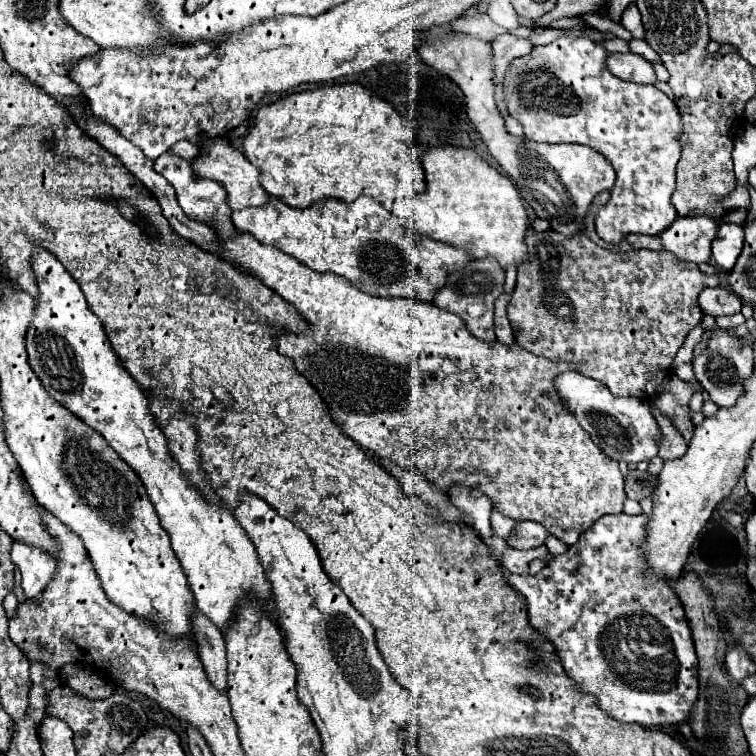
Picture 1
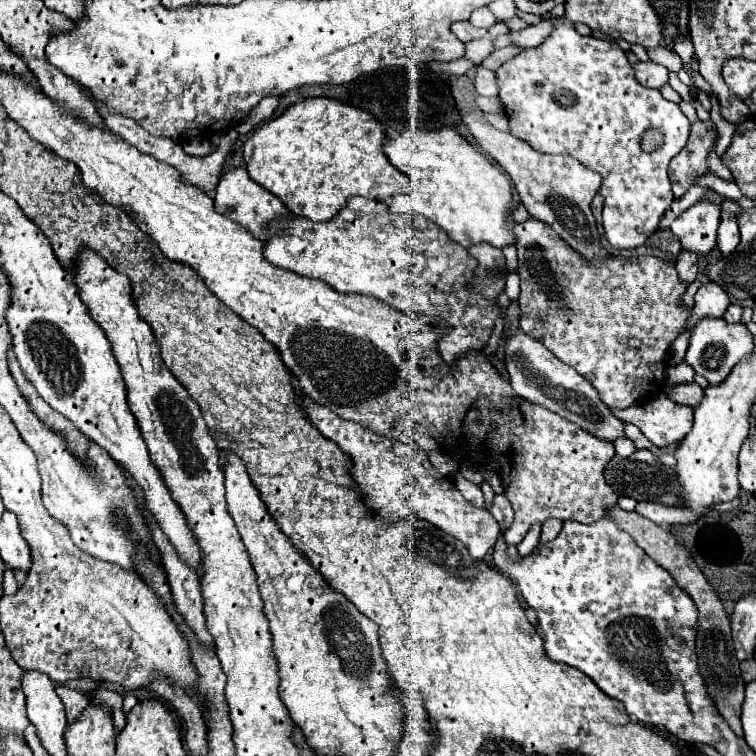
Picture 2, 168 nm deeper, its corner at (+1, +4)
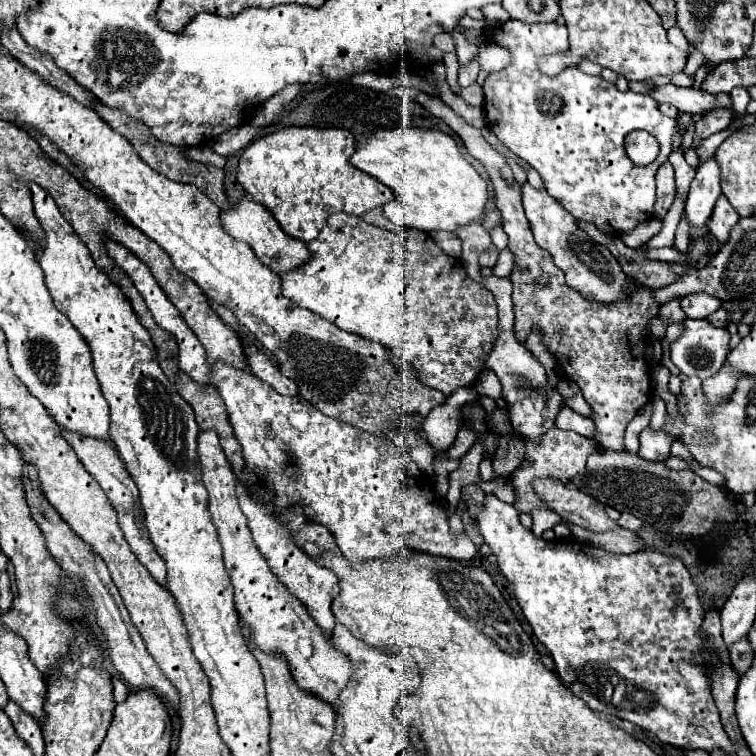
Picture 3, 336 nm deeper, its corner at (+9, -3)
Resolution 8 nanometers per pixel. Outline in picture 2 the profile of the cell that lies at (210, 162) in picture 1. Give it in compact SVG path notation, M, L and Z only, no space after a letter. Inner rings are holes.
M243 166L229 168L221 176L219 186L217 186L217 194L215 194L215 208L217 208L217 212L221 212L221 214L229 216L231 220L237 220L241 226L249 228L249 232L253 232L253 236L257 236L259 240L265 238L265 232L263 232L265 222L269 222L281 214L289 214L285 204L277 196L267 192L263 186L253 182L247 174L247 168L243 168Z

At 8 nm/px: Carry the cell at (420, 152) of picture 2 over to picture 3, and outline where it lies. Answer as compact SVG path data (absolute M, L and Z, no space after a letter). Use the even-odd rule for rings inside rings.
M395 127L395 129L383 129L369 135L365 145L357 147L357 151L349 157L349 163L357 167L359 171L365 171L367 175L375 177L389 189L393 189L395 197L393 201L383 205L383 213L389 221L395 225L409 225L421 231L455 231L461 225L481 221L485 203L489 199L487 181L465 161L465 157L459 153L457 143L439 129L421 129L421 127Z

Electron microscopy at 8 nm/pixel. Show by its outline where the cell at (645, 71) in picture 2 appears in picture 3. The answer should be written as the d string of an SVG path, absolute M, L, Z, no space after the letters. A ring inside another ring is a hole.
M665 85L665 87L657 87L651 93L651 97L657 103L671 103L673 107L677 107L679 113L689 113L689 115L705 115L713 109L733 111L729 93L709 95L695 87L685 89L685 87L677 87L677 85Z

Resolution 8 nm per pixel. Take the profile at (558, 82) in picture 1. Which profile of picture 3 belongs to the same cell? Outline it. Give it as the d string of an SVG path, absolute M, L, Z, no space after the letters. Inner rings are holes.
M509 19L501 27L485 31L485 39L495 45L505 45L511 53L511 61L505 69L491 73L485 79L485 117L489 129L497 139L517 157L525 159L543 179L547 193L557 199L575 219L591 221L603 233L627 233L637 223L645 221L653 213L655 205L655 173L671 153L671 139L675 133L675 119L665 117L659 111L655 99L639 93L621 93L614 83L603 77L591 77L581 73L577 67L563 71L559 77L545 77L539 73L535 61L545 55L565 53L569 49L567 27L557 23L535 23L527 25L521 21ZM643 129L651 133L659 143L659 155L653 161L653 167L635 167L627 157L623 139L629 131Z

